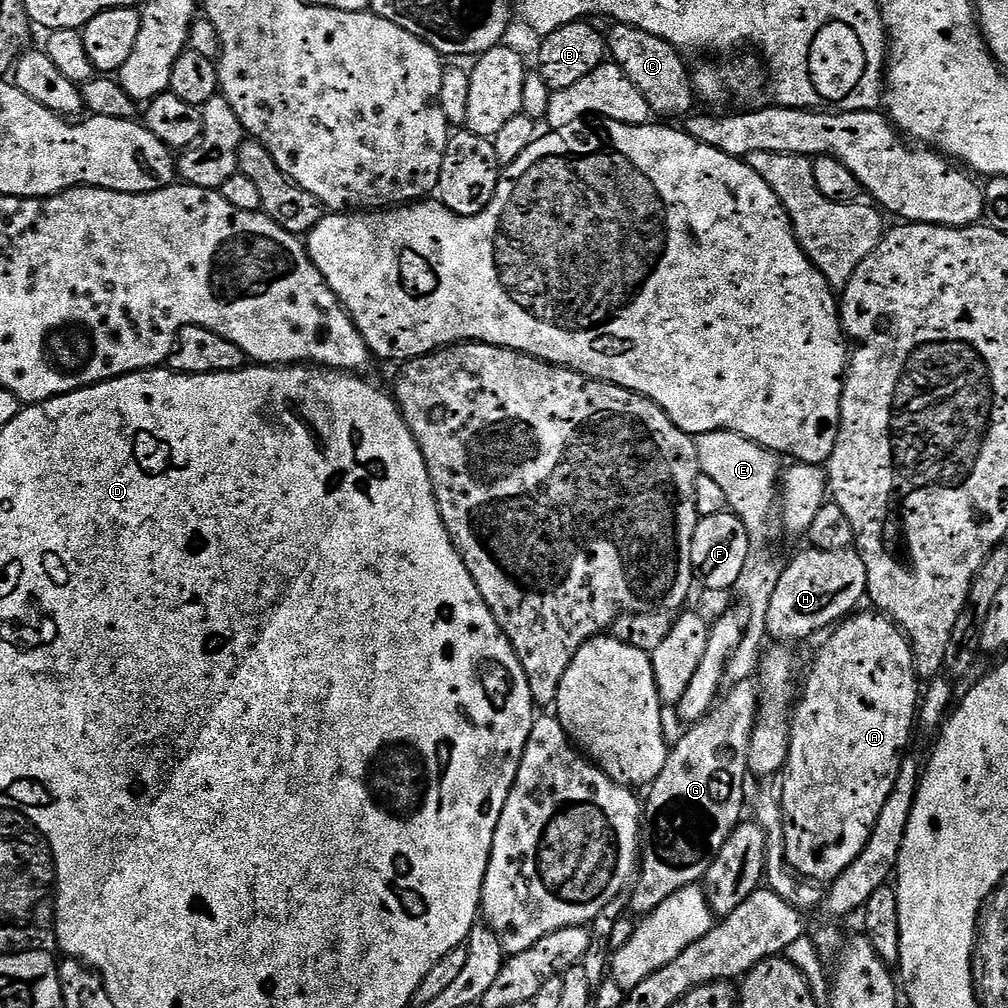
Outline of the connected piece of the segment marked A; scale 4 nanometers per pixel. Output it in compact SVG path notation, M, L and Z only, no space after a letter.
M879 610L872 612L857 611L849 615L843 622L837 623L831 629L828 641L820 648L820 653L816 656L816 661L812 664L812 669L808 672L808 681L804 684L804 693L799 693L798 703L794 708L794 715L790 720L790 731L788 733L788 763L783 769L782 802L784 803L784 845L788 864L795 872L799 872L801 877L813 882L831 882L837 880L862 854L862 850L870 842L870 834L878 822L878 814L882 814L882 806L886 806L886 798L890 798L890 790L894 790L896 780L900 777L900 768L906 763L904 751L908 748L908 743L912 740L912 727L915 729L918 724L918 705L922 699L922 684L916 674L916 663L912 653L912 641L901 632L900 627L893 622L890 617L885 616Z

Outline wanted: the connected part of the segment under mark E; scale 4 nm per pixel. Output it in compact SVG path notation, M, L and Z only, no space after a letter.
M707 432L695 437L695 442L701 473L725 492L730 511L738 517L742 526L746 526L746 534L750 538L750 554L746 558L746 566L742 566L742 574L738 574L734 589L735 595L744 599L746 626L738 650L734 650L734 654L730 654L730 662L726 662L724 684L731 686L757 675L762 659L760 647L768 636L768 607L770 598L774 598L774 586L778 586L778 564L776 568L771 552L772 512L774 516L778 504L777 457L737 432Z

